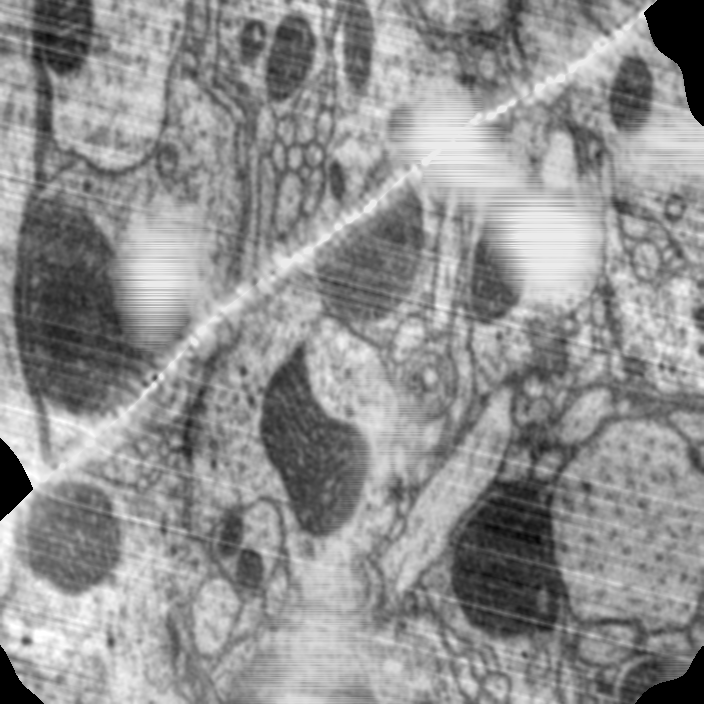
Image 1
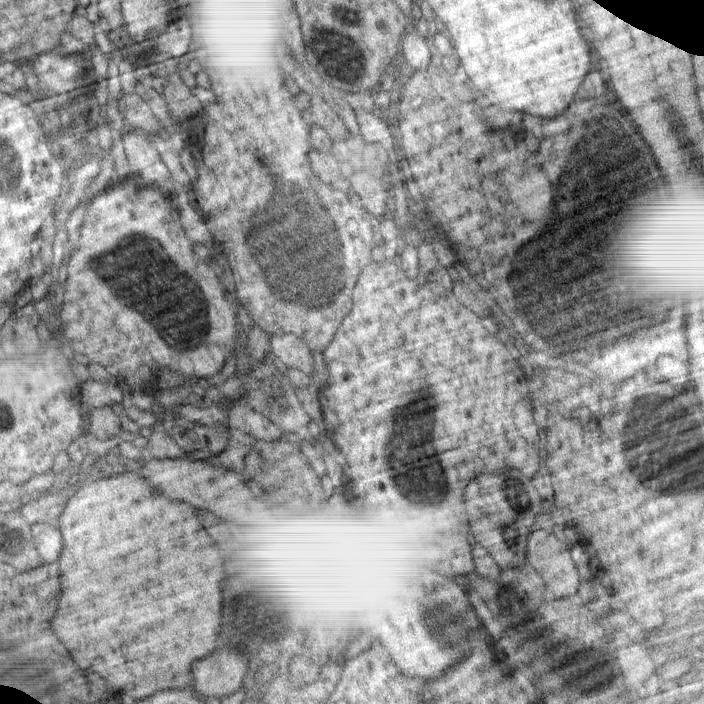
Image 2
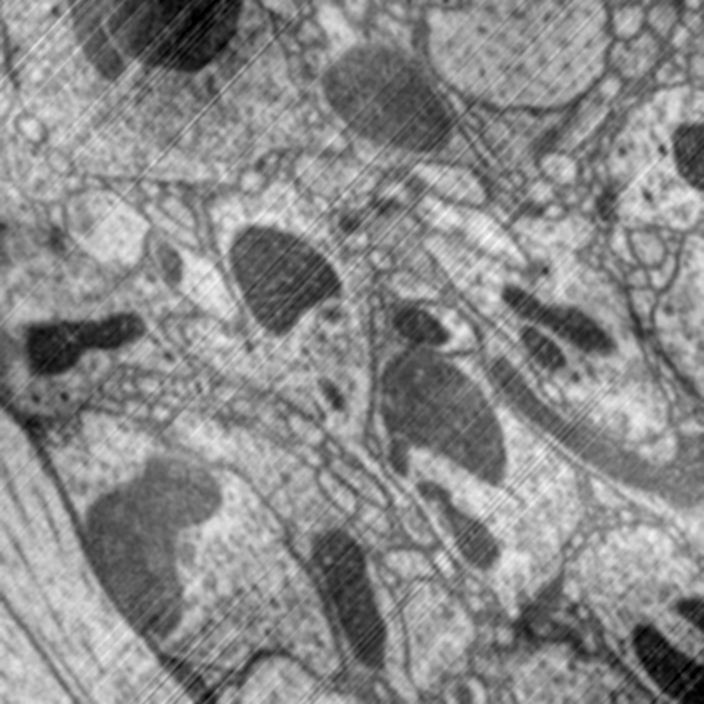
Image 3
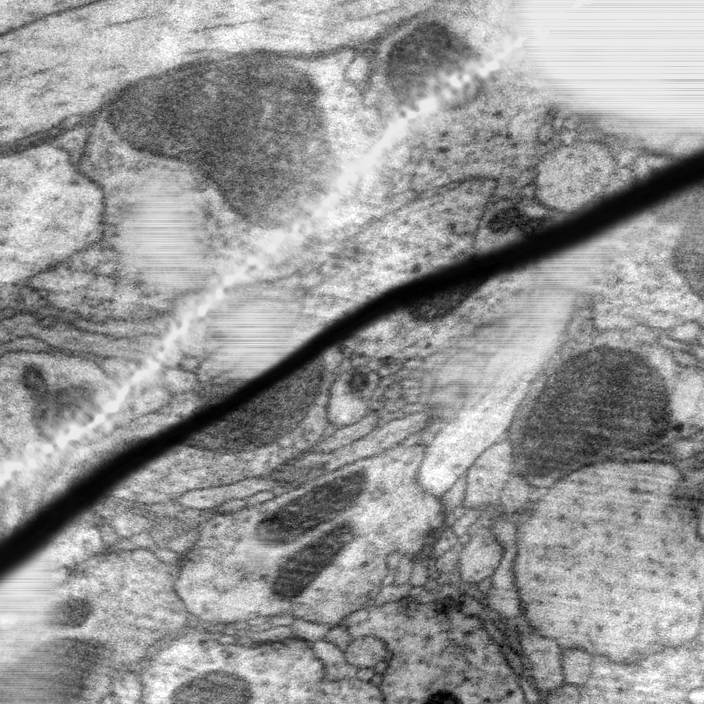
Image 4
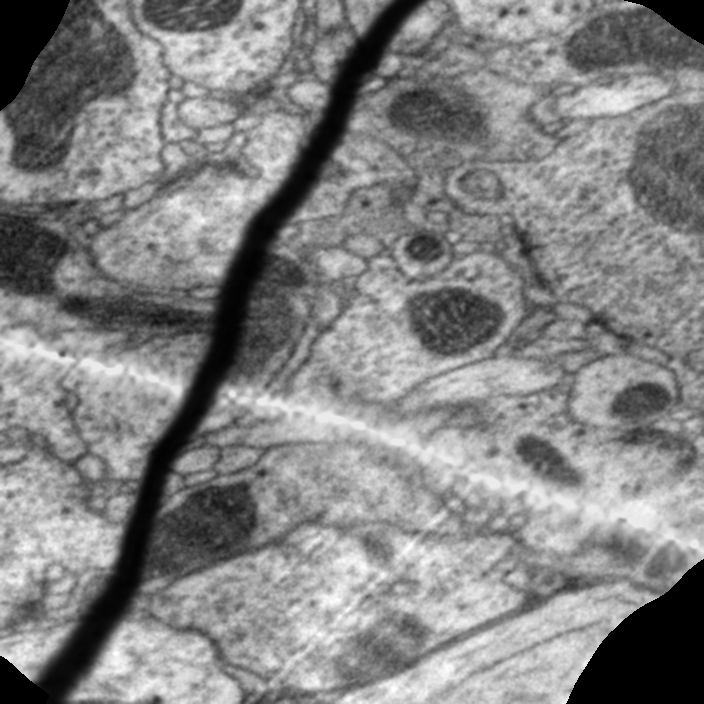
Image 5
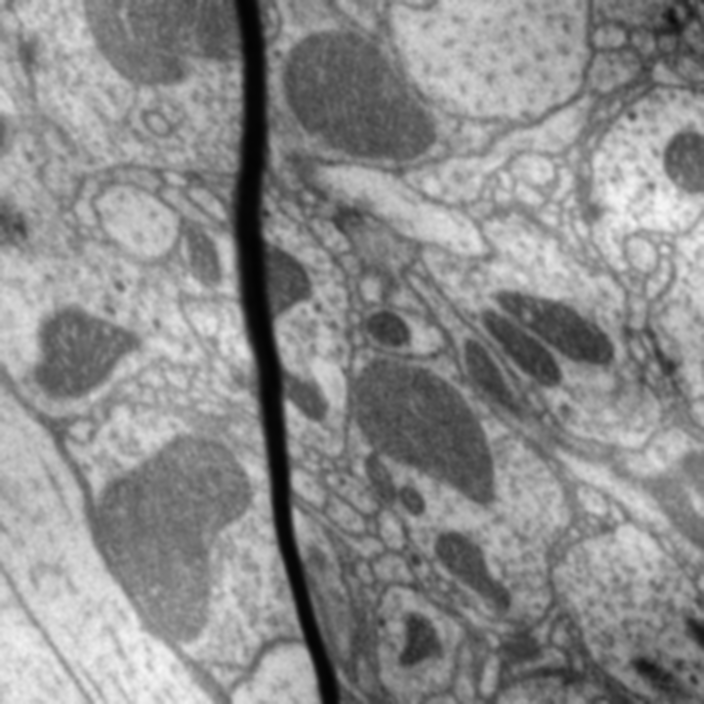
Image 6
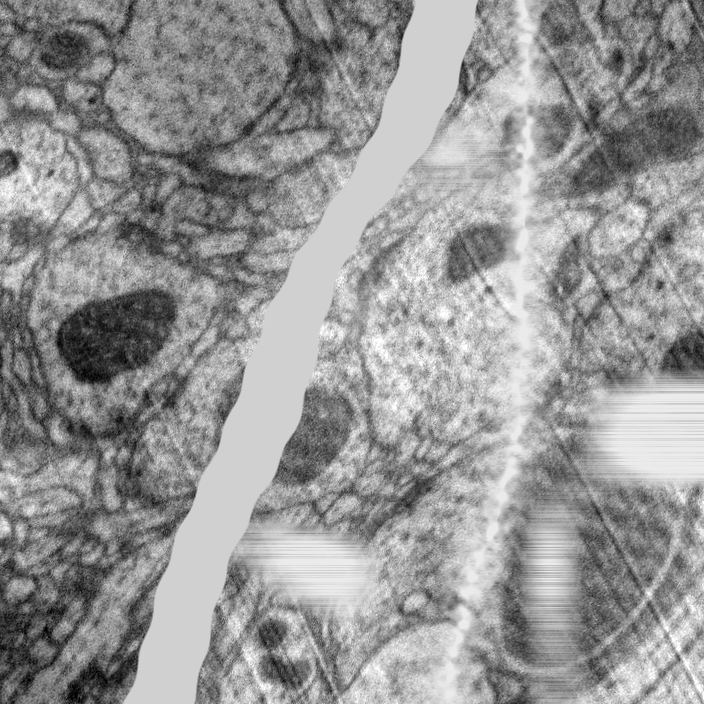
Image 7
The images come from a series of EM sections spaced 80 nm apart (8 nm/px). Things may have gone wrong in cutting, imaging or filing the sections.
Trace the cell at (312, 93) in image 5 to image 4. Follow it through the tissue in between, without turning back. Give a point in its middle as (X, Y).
(480, 556)

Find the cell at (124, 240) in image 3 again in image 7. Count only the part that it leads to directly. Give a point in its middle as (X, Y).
(616, 233)

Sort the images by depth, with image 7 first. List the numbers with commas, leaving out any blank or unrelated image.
7, 2, 1, 4, 6, 3, 5

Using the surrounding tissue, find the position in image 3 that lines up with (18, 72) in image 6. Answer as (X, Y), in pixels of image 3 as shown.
(7, 73)

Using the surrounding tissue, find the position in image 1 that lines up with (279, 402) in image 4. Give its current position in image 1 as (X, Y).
(389, 268)

